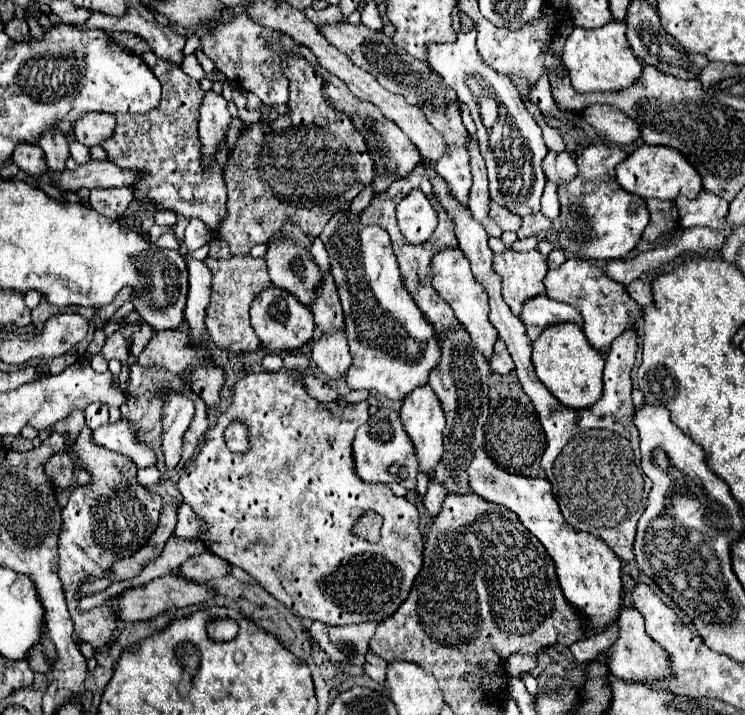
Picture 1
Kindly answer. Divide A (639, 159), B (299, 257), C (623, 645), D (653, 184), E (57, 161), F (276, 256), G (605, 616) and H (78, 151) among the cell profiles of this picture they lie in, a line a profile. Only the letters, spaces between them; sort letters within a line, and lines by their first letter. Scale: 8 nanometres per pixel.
A D
B F
C
E
G
H

